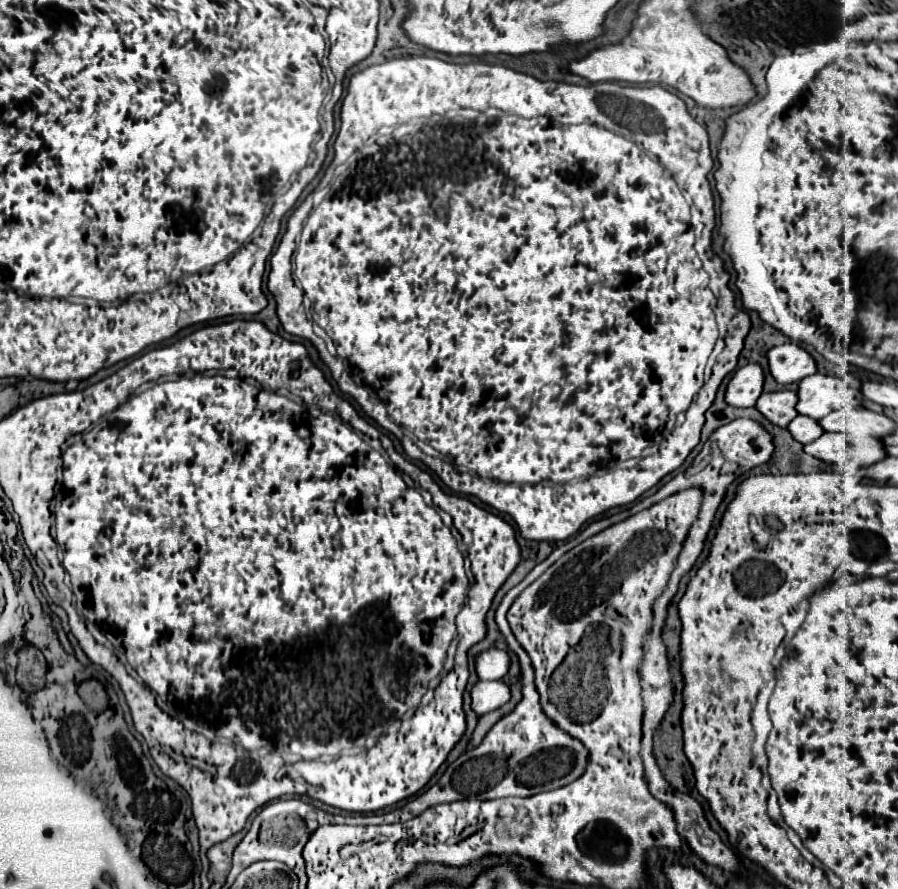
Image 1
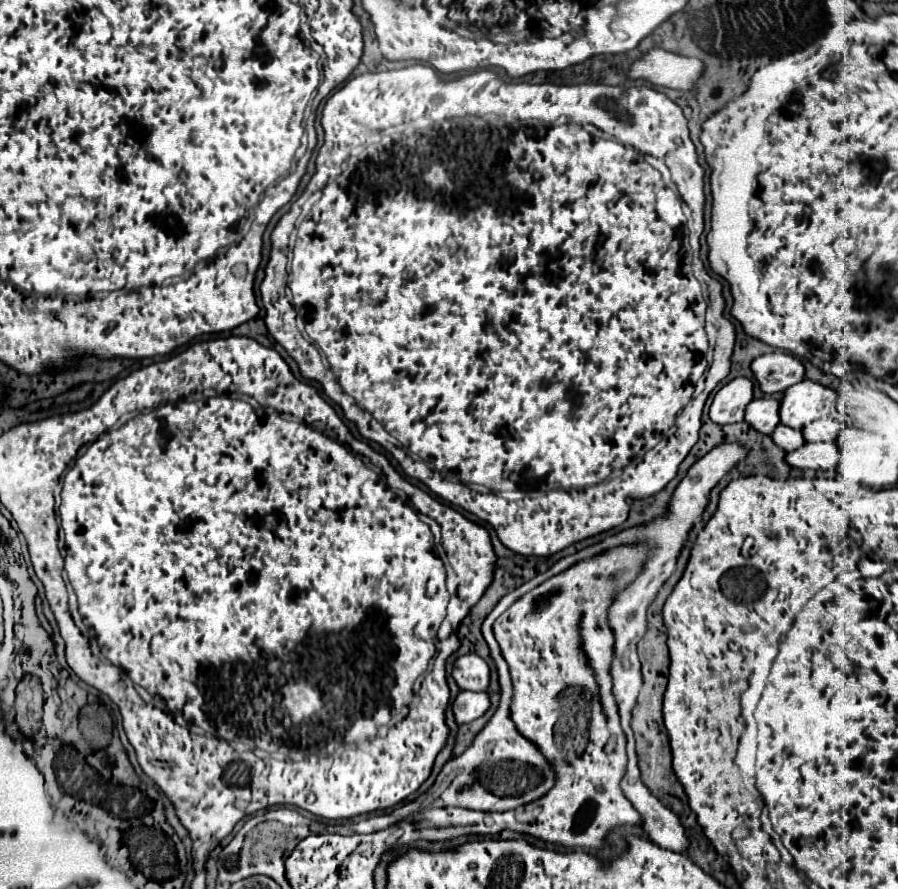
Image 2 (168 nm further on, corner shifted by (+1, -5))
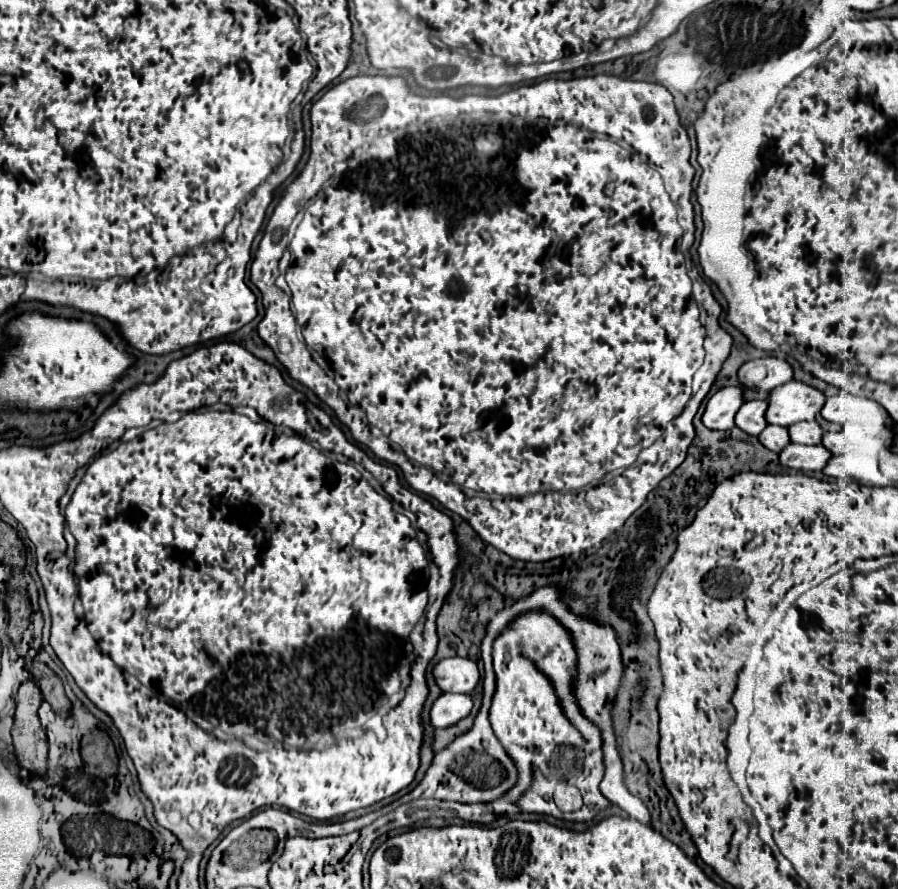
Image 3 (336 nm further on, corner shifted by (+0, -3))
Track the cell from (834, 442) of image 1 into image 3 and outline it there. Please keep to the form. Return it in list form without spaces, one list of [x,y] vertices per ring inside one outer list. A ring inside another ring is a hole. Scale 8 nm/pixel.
[[[790,443],[780,453],[780,463],[798,471],[822,471],[832,453],[824,445],[798,445]]]

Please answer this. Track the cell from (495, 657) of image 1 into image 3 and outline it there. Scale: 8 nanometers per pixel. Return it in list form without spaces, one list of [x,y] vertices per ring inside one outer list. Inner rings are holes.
[[[450,657],[434,667],[434,675],[444,693],[472,693],[480,681],[476,661],[468,657]]]

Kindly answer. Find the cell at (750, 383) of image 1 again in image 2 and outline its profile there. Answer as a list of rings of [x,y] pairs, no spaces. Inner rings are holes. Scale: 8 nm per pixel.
[[[737,377],[721,387],[711,403],[709,419],[717,425],[729,425],[743,421],[745,407],[753,399],[753,383],[745,377]]]

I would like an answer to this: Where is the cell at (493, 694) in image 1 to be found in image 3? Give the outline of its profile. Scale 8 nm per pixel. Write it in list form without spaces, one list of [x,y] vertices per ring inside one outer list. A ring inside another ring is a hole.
[[[444,693],[436,699],[430,711],[430,721],[434,727],[450,727],[470,715],[474,703],[470,695],[460,695],[460,693]]]

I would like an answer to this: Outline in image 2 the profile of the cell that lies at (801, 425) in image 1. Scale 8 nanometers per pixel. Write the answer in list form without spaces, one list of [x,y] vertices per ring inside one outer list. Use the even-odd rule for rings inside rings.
[[[777,425],[777,429],[771,433],[771,439],[773,439],[773,443],[775,443],[777,447],[781,447],[781,449],[787,451],[787,453],[799,449],[799,447],[805,443],[801,431],[791,429],[791,427],[785,427],[785,425]]]

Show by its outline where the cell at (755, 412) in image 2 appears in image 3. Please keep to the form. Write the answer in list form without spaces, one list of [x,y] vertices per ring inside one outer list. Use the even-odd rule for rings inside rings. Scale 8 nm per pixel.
[[[746,401],[736,413],[736,425],[748,435],[760,435],[768,425],[764,419],[768,409],[766,405],[768,405],[766,401]]]

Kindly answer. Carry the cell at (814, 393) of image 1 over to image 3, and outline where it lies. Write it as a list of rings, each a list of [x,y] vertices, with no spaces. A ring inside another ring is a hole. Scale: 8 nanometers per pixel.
[[[792,379],[770,393],[766,421],[782,427],[790,427],[798,421],[812,421],[824,403],[826,395],[822,391]]]

